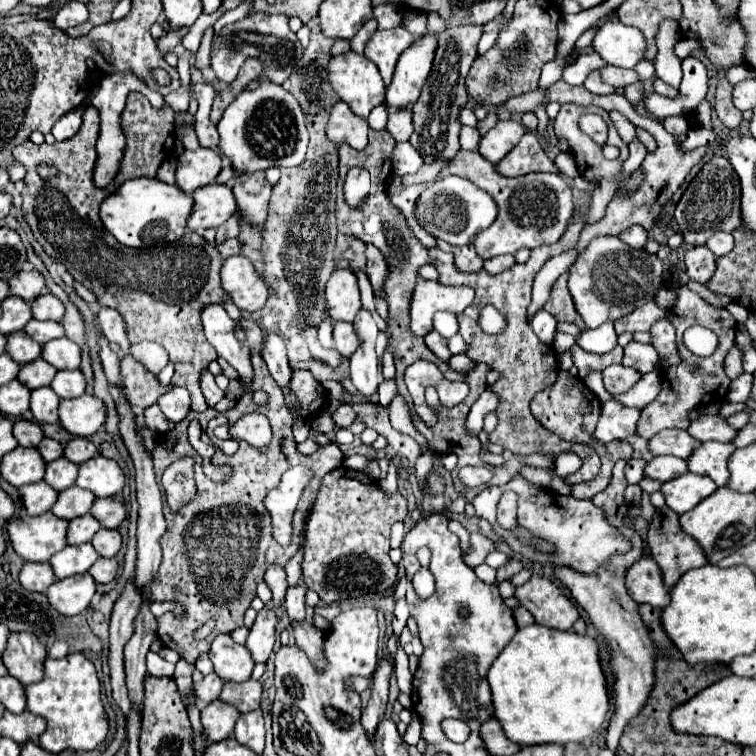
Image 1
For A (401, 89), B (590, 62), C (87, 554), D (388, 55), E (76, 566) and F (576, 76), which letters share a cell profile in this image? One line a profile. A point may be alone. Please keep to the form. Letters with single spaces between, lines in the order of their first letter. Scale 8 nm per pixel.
A
B F
C E
D

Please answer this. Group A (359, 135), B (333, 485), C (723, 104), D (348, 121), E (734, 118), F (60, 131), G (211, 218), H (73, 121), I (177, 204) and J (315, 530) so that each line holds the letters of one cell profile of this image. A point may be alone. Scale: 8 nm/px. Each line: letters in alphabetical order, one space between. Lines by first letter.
A D
B J
C E
F H
G
I

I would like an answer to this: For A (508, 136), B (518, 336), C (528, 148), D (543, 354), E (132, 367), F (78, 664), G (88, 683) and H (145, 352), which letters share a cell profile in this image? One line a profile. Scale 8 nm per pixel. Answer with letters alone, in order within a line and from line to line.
A
B D
C
E
F G
H

